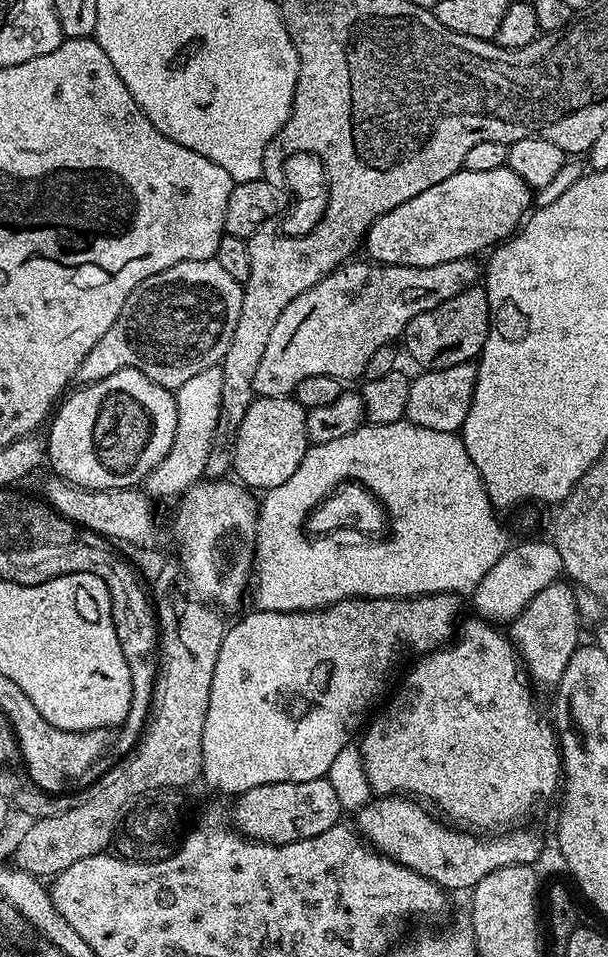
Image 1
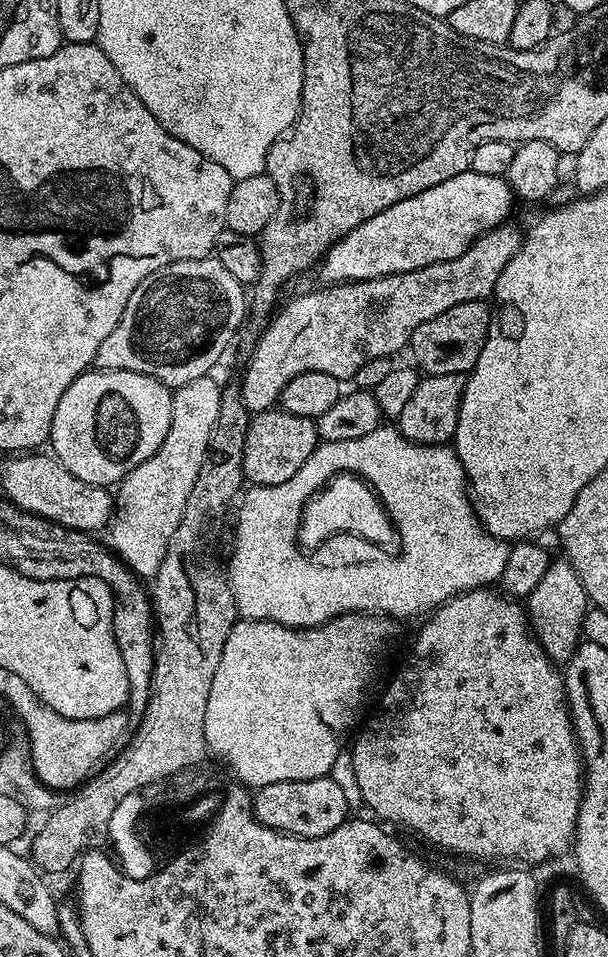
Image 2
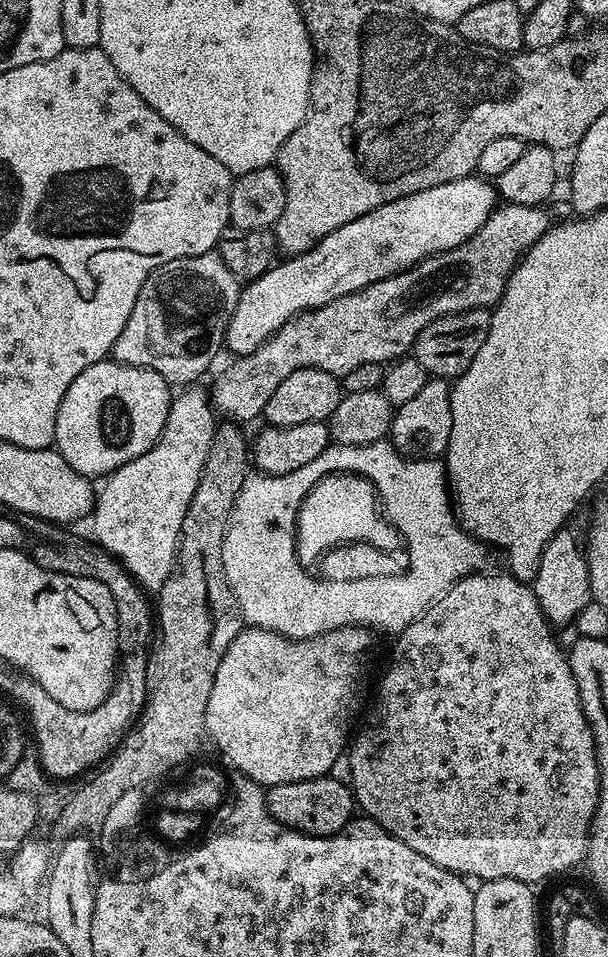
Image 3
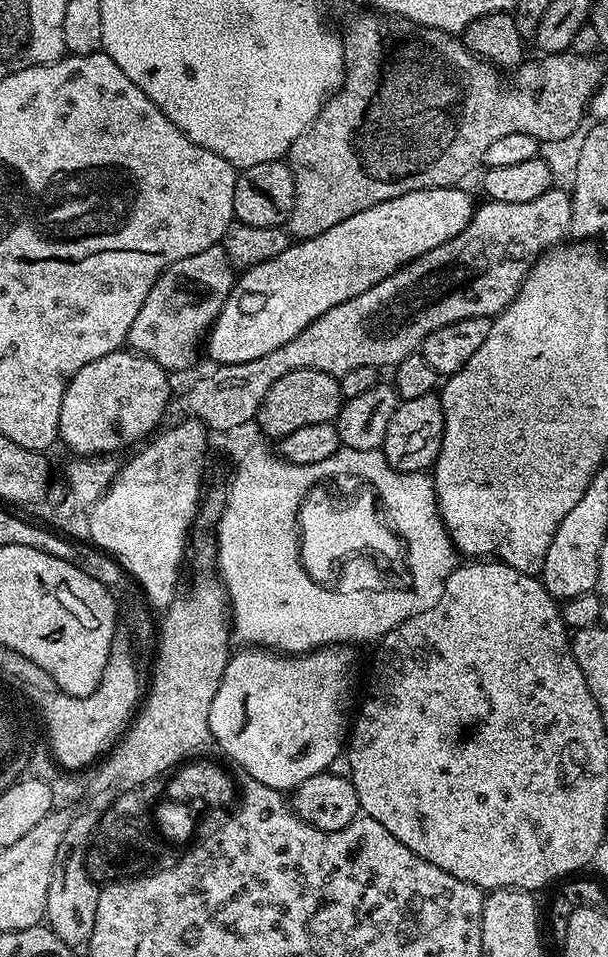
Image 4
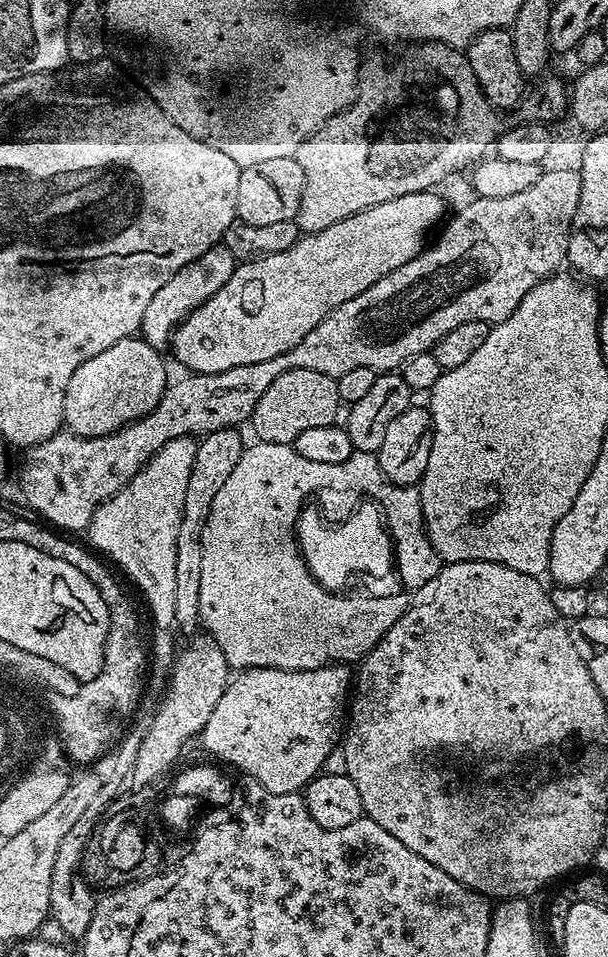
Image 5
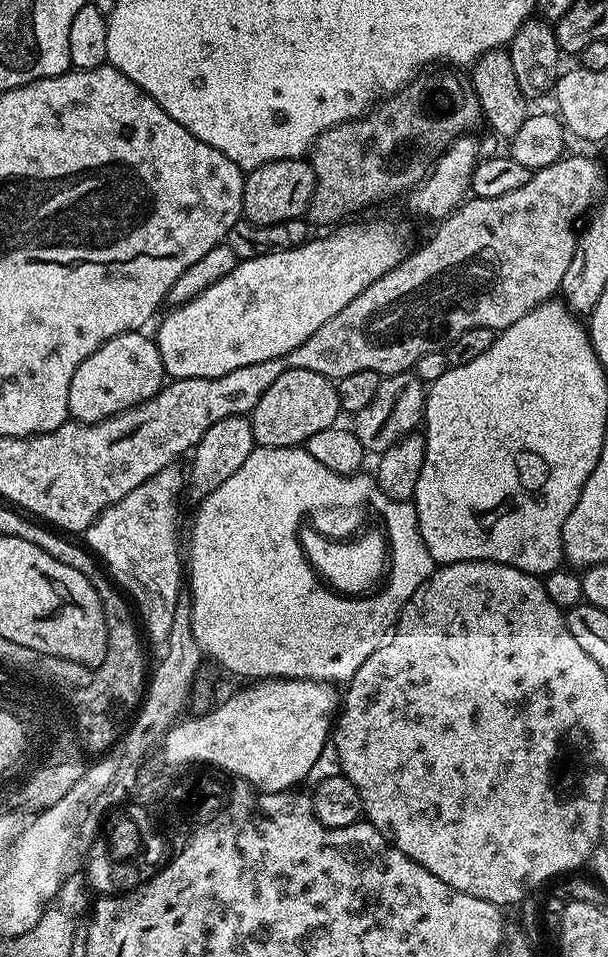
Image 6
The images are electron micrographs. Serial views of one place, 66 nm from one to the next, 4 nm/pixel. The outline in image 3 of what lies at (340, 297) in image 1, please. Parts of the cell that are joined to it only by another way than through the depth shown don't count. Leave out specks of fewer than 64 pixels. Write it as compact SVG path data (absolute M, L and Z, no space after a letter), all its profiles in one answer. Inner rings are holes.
M505 203L492 211L484 225L456 248L428 256L422 263L415 264L411 270L401 272L398 276L379 280L326 306L300 313L282 325L262 346L245 356L236 356L233 364L225 366L224 373L210 387L213 409L232 422L245 422L244 420L252 420L255 416L256 419L263 417L264 407L266 402L270 402L274 389L289 374L294 374L294 370L317 368L342 378L350 374L350 370L363 364L387 365L411 353L418 334L430 321L475 308L491 309L502 298L508 279L512 277L512 271L516 269L524 253L532 249L534 242L538 242L538 238L542 238L544 231L549 228L550 219L544 211L543 207L531 208Z

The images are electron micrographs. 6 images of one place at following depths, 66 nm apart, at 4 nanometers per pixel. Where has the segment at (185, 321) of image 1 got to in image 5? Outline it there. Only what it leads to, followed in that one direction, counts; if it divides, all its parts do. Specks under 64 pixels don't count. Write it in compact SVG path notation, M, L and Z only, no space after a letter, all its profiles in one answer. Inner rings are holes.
M217 246L206 250L206 254L202 254L192 264L182 266L182 270L178 270L178 274L174 274L174 278L170 278L166 286L161 286L154 298L150 298L150 306L146 306L146 314L142 314L142 326L139 330L142 339L150 346L167 349L176 327L194 310L198 310L198 306L214 298L214 294L218 294L218 290L222 290L226 282L230 282L237 263L230 250Z

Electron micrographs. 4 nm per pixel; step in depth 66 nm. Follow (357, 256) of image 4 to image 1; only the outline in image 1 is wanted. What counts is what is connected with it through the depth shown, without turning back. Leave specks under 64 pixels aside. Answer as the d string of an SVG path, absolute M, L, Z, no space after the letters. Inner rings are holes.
M507 166L498 170L470 170L469 172L461 170L450 174L450 178L446 178L446 182L438 182L438 186L430 186L430 190L422 190L422 194L418 194L418 198L410 198L410 202L402 202L402 206L394 206L394 210L390 210L390 214L379 216L370 226L367 236L364 237L362 248L363 251L368 251L367 259L378 264L401 264L402 266L425 268L426 266L438 266L442 262L467 260L475 257L477 255L475 252L480 252L483 248L491 249L513 235L529 211L528 203L531 202L532 196L534 196L533 189L528 188L526 182L522 182L522 178L518 178L518 174L514 174L514 170L510 170Z

